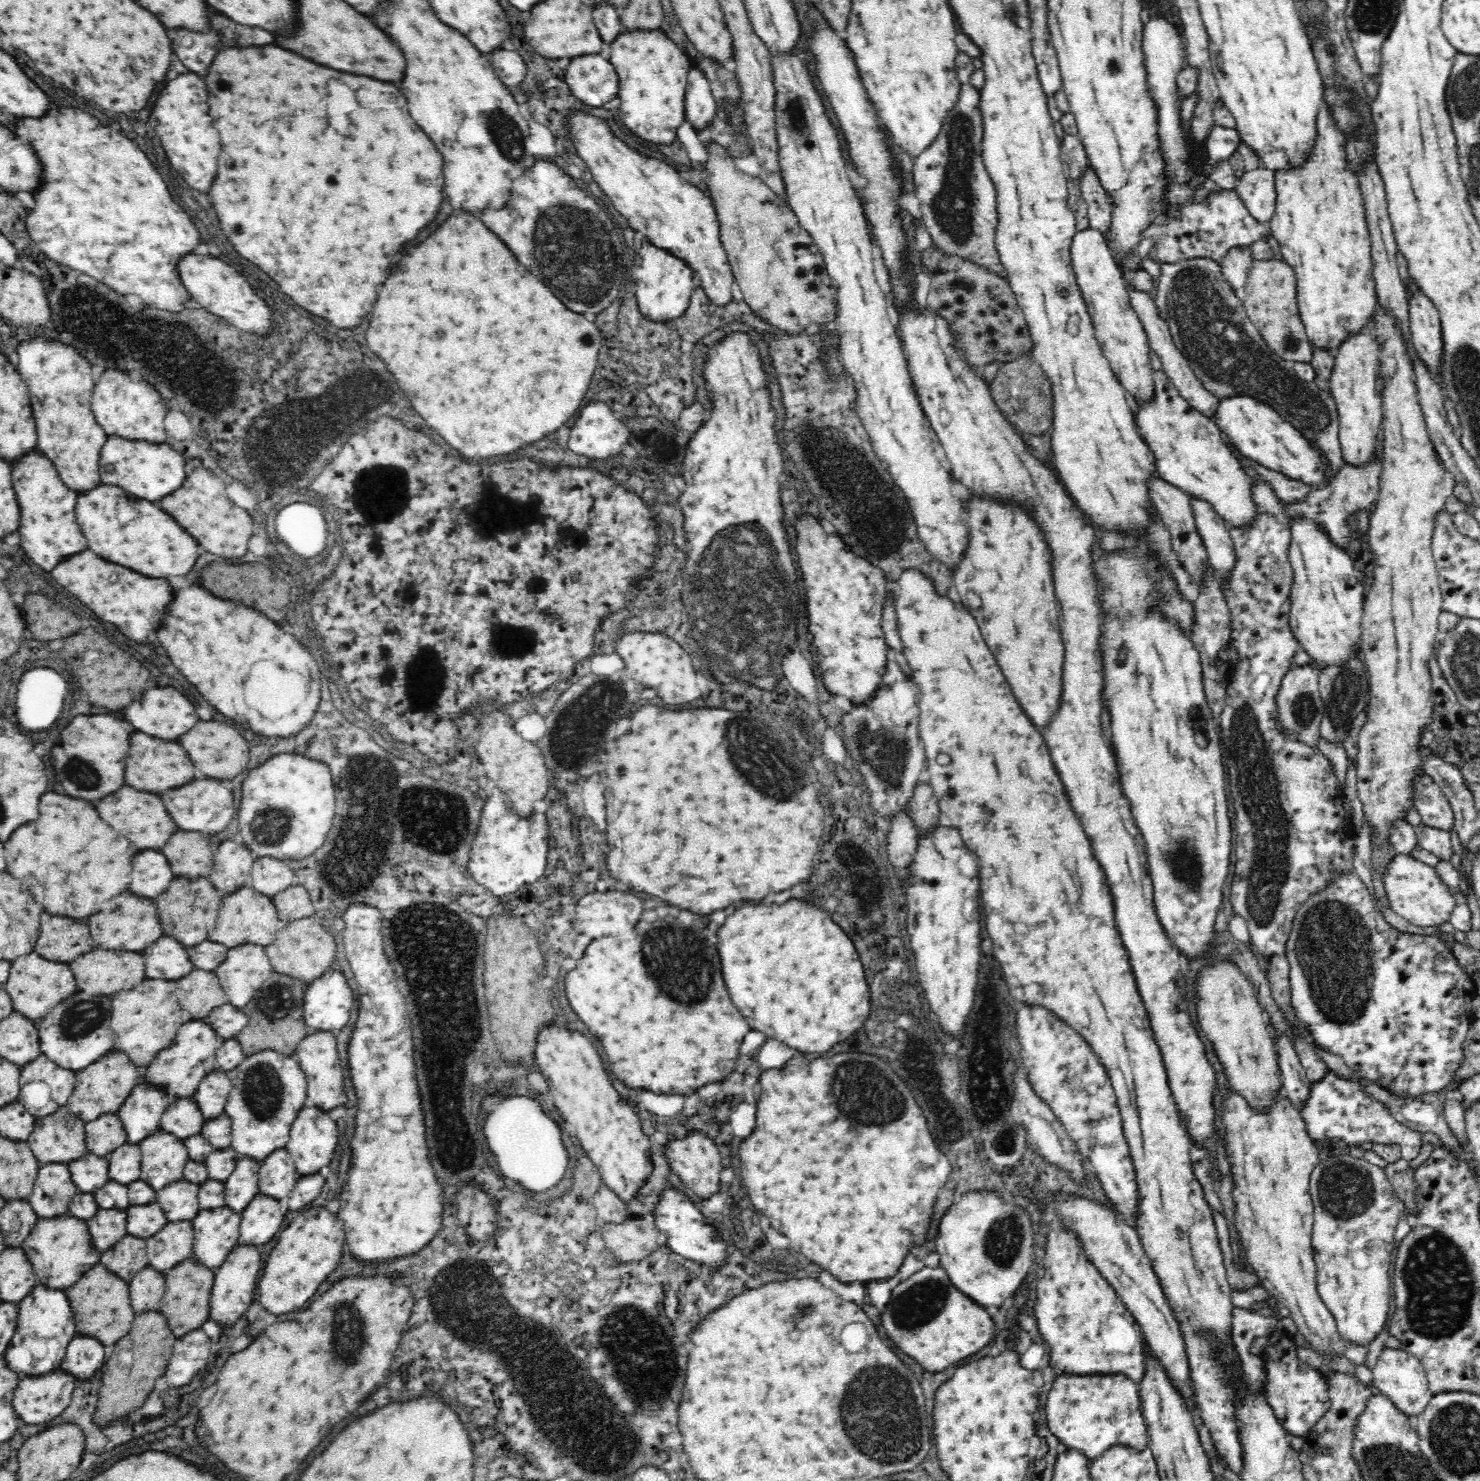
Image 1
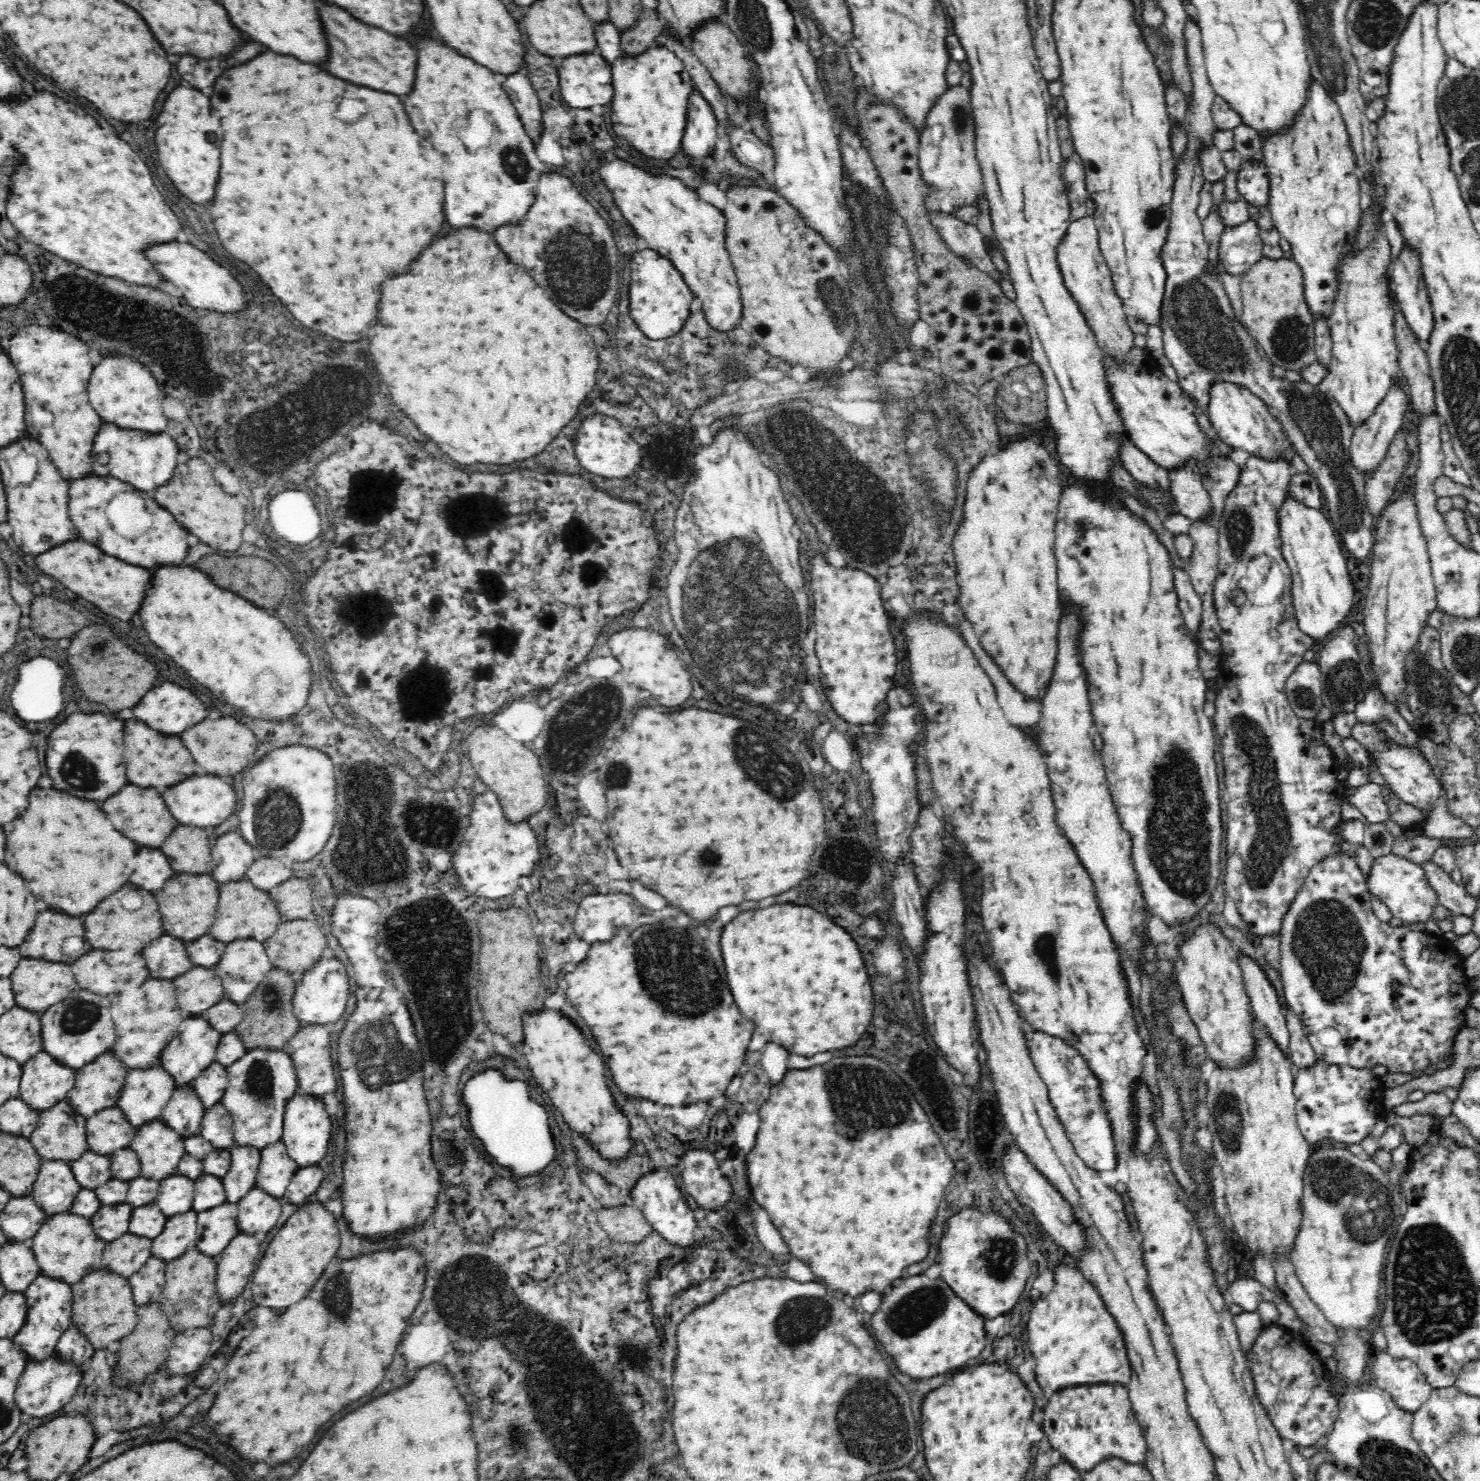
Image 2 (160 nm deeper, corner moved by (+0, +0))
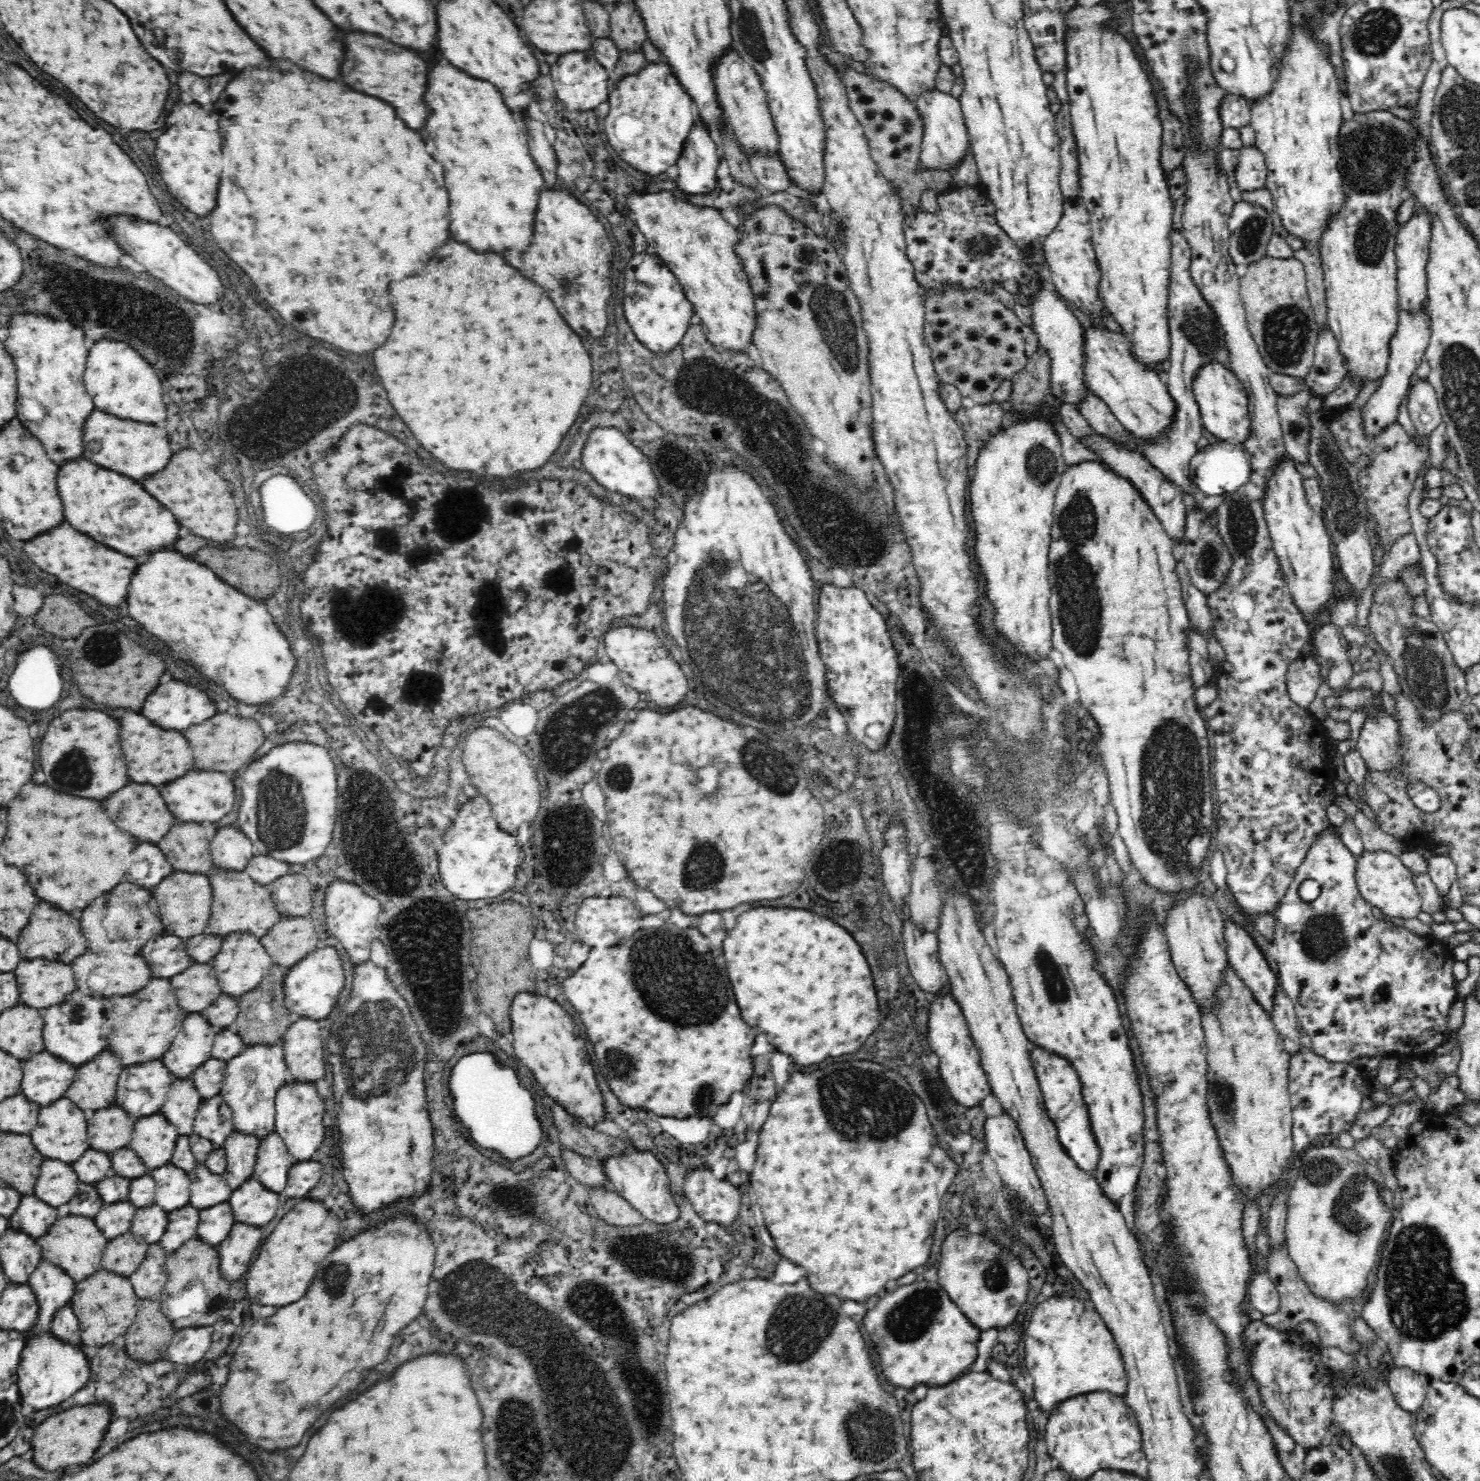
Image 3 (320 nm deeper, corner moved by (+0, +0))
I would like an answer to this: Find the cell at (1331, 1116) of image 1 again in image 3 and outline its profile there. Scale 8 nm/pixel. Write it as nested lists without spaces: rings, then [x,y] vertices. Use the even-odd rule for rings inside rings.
[[[1302,1048],[1302,1053],[1292,1056],[1288,1076],[1293,1116],[1293,1148],[1296,1154],[1309,1148],[1308,1144],[1322,1134],[1330,1134],[1336,1139],[1344,1132],[1351,1132],[1352,1126],[1358,1122],[1362,1102],[1366,1098],[1378,1097],[1372,1093],[1374,1084],[1370,1074],[1348,1063],[1330,1063],[1322,1056],[1314,1055],[1308,1048]]]

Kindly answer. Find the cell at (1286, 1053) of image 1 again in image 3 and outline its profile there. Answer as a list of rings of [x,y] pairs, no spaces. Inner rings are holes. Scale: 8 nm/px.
[[[1228,920],[1225,926],[1229,966],[1251,992],[1255,1003],[1272,1017],[1276,988],[1279,986],[1275,971],[1247,932]]]

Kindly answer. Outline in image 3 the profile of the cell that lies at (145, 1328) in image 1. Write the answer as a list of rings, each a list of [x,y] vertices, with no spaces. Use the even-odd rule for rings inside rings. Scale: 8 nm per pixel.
[[[140,1300],[137,1304],[137,1315],[134,1324],[124,1334],[125,1351],[136,1361],[150,1362],[162,1358],[163,1353],[173,1339],[175,1328],[160,1312],[160,1304],[154,1300]]]

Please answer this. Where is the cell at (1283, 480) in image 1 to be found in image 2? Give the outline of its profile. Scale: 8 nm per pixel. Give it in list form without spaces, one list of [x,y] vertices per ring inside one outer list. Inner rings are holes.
[[[1310,472],[1292,473],[1288,479],[1286,490],[1287,496],[1292,500],[1314,510],[1324,509],[1323,494],[1319,482]]]

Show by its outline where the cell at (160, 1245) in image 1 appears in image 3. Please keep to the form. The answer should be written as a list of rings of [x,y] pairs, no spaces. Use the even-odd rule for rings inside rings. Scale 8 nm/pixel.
[[[190,1204],[178,1212],[170,1212],[170,1222],[166,1234],[160,1238],[160,1246],[166,1254],[173,1254],[186,1240],[196,1236],[196,1226],[199,1221],[199,1209],[192,1208]]]

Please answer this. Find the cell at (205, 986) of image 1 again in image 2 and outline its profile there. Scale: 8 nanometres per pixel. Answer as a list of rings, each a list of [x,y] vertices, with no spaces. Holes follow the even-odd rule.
[[[194,968],[186,972],[186,976],[178,976],[174,980],[174,986],[178,1006],[192,1014],[208,1010],[224,998],[218,976],[214,974],[214,970],[206,968]]]

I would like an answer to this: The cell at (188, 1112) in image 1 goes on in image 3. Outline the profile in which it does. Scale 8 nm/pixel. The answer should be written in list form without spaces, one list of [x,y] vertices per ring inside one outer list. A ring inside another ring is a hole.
[[[175,1078],[168,1092],[168,1100],[162,1106],[162,1114],[175,1126],[179,1135],[188,1136],[194,1133],[196,1114],[202,1102],[203,1098],[191,1078]]]

